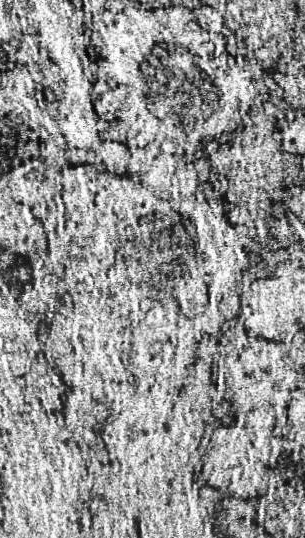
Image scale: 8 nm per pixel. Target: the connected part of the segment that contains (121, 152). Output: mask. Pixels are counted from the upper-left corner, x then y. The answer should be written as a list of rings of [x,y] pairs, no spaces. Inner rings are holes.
[[[107,141],[107,143],[99,145],[99,149],[95,151],[95,157],[97,157],[99,167],[105,169],[107,173],[125,175],[127,173],[127,163],[131,159],[131,153],[129,153],[129,149],[125,145]]]

